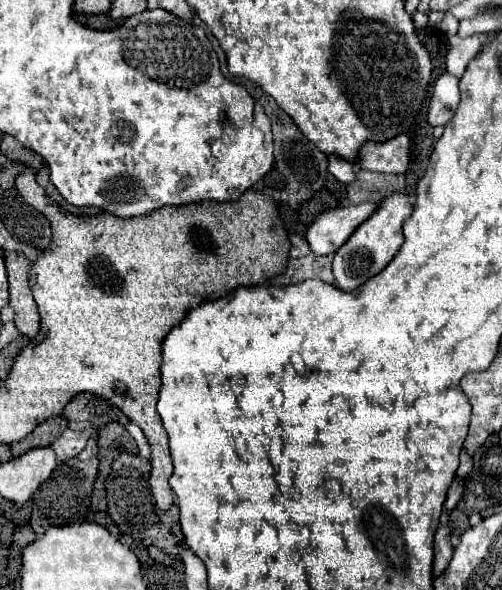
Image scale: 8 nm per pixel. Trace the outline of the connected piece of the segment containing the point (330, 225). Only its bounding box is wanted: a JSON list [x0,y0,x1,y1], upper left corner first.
[307,201,377,255]

